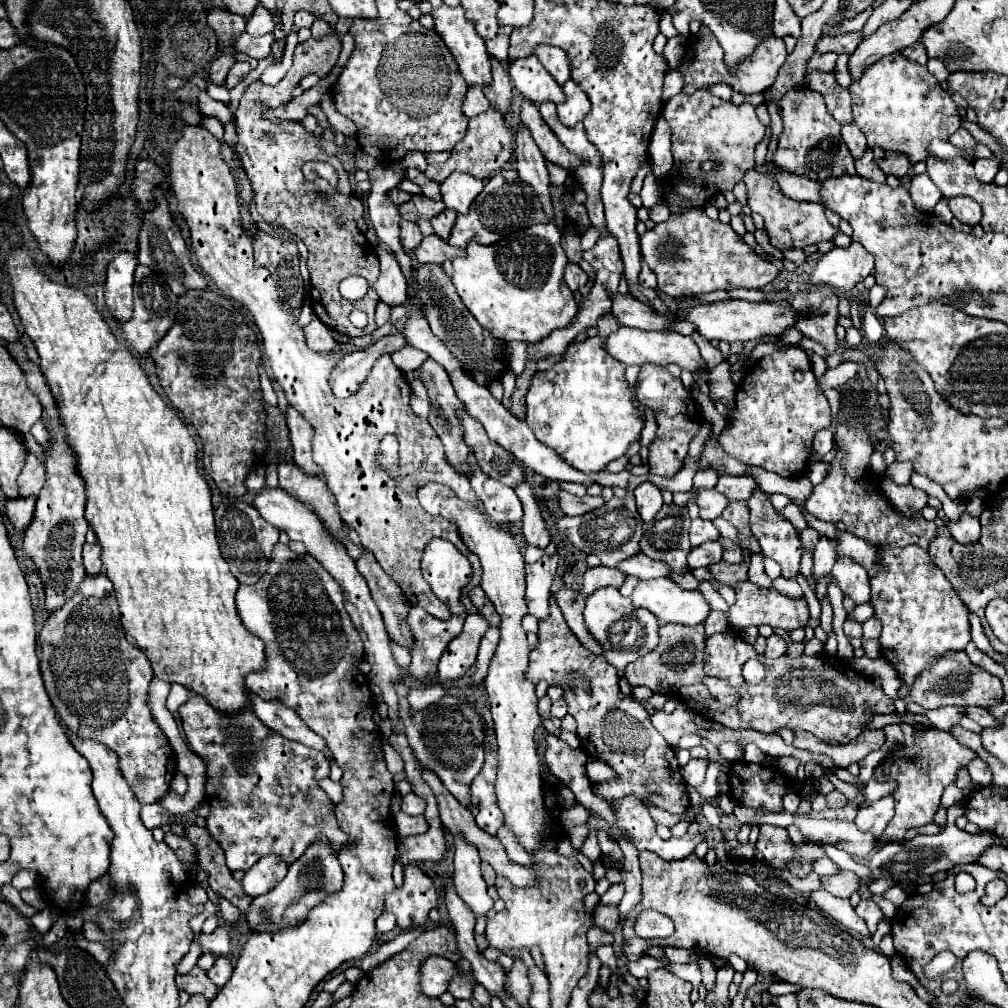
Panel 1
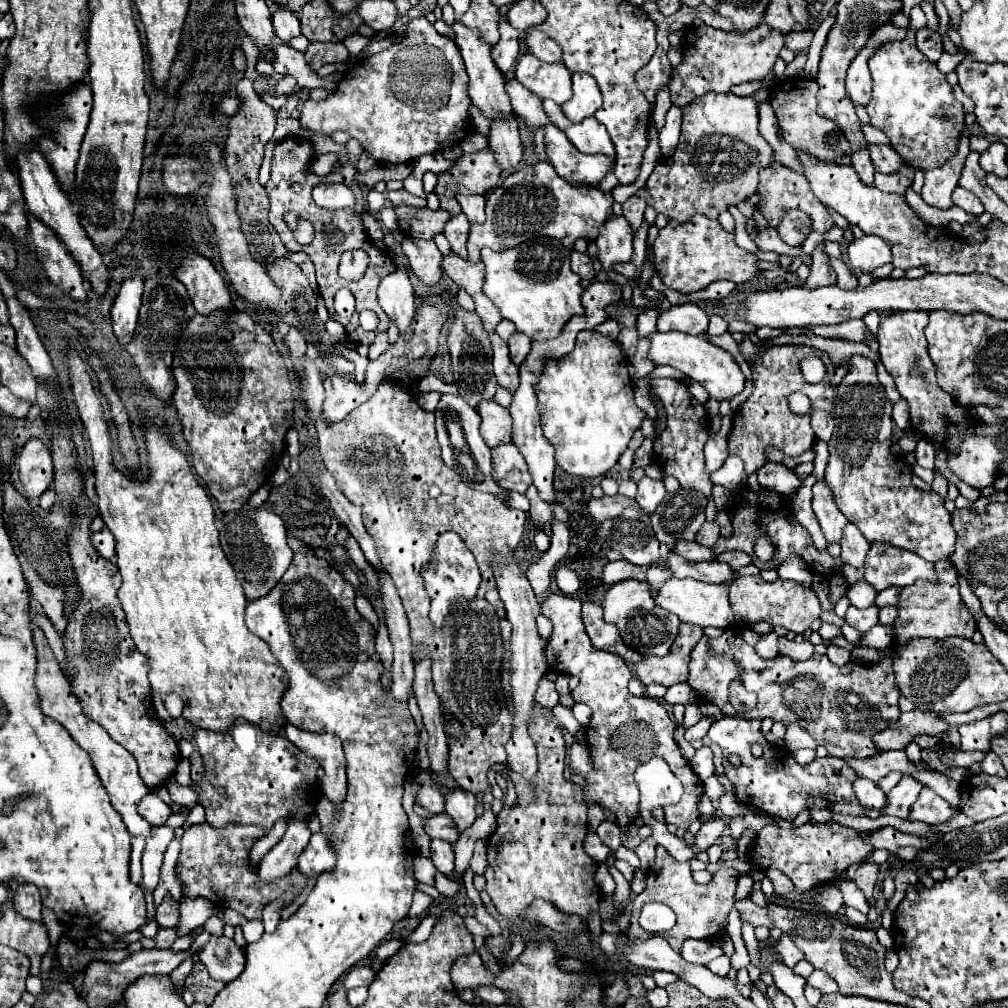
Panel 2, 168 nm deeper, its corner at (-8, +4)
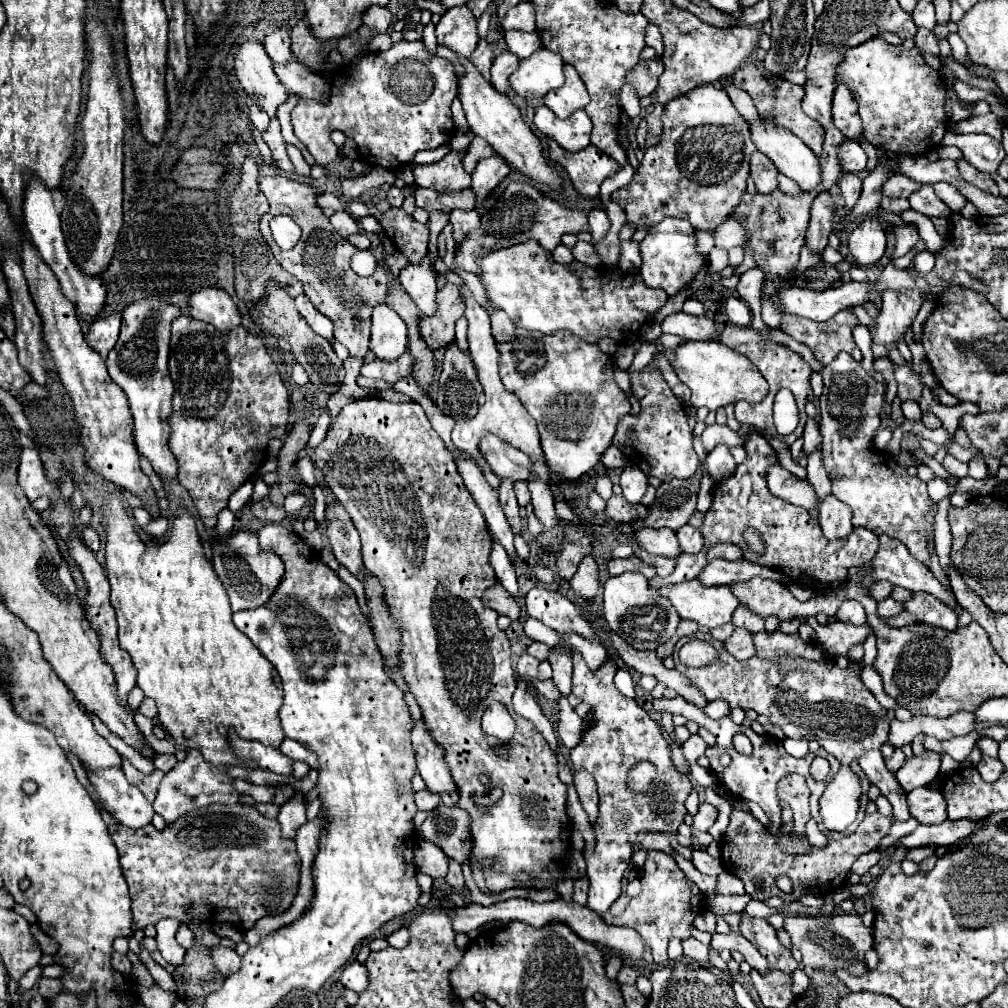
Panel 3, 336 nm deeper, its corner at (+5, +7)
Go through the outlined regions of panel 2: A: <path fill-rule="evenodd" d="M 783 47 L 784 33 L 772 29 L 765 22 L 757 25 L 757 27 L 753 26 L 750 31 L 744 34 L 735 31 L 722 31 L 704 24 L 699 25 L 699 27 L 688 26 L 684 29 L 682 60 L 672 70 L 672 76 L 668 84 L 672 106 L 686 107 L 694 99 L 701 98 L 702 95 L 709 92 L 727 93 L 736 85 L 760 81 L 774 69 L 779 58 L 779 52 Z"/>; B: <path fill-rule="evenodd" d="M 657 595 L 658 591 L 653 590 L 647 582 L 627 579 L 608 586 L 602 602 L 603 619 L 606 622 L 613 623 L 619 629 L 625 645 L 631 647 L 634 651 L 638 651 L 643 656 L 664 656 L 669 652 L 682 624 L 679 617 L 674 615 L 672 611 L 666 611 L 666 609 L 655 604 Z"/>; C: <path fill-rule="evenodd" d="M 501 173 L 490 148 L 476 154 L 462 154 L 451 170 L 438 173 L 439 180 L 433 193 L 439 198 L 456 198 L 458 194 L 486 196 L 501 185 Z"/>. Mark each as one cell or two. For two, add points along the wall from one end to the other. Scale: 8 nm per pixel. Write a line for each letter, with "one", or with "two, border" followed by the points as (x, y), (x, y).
A: one
B: one
C: one

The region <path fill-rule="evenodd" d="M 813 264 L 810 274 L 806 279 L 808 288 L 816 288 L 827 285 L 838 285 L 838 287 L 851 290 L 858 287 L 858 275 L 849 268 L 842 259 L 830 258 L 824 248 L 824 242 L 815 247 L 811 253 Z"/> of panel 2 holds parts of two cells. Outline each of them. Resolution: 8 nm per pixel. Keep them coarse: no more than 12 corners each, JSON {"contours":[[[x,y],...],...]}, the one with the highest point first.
{"contours":[[[824,242],[811,253],[808,288],[836,284]],[[830,258],[836,285],[858,287],[858,275],[842,259]]]}

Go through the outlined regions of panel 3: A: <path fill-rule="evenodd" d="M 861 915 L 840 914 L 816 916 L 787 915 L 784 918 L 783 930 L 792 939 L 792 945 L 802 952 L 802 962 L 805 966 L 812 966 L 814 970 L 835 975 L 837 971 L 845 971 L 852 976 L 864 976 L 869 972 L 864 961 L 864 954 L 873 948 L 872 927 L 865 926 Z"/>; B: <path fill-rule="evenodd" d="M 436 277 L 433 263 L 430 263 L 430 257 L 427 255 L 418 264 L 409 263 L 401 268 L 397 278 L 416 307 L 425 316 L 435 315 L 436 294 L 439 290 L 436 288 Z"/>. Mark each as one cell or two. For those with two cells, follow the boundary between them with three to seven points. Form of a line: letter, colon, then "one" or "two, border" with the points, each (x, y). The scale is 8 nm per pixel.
A: one
B: one

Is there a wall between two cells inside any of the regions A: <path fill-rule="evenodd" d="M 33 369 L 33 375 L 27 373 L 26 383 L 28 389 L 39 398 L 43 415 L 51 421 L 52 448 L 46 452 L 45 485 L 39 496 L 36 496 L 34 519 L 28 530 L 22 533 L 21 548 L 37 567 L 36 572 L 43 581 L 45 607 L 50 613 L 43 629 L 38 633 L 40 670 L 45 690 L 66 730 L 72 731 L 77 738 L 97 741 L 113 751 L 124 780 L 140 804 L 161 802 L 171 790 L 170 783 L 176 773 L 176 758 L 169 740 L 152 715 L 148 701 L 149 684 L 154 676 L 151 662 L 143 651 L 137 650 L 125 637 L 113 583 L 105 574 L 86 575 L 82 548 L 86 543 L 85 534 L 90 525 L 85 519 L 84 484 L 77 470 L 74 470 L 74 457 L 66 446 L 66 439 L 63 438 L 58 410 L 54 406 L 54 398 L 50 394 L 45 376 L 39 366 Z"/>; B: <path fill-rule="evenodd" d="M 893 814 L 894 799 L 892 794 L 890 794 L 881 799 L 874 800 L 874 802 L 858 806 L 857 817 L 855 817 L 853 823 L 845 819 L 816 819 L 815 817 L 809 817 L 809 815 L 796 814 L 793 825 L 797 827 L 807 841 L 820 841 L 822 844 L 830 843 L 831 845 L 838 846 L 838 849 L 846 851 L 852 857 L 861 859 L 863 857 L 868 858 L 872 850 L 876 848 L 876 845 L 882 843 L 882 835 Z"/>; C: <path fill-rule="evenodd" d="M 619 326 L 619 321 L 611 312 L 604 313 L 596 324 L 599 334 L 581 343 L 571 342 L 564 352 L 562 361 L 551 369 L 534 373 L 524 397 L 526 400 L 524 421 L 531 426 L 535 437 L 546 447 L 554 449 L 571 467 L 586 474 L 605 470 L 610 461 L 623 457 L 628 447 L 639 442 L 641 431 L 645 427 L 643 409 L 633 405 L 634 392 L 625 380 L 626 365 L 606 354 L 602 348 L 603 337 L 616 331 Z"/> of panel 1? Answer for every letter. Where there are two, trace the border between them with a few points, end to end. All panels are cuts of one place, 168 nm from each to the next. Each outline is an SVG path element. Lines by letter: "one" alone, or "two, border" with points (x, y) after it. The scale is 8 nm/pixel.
A: two, border (86, 575), (68, 600), (50, 613)
B: two, border (854, 822), (862, 831), (881, 839)
C: one

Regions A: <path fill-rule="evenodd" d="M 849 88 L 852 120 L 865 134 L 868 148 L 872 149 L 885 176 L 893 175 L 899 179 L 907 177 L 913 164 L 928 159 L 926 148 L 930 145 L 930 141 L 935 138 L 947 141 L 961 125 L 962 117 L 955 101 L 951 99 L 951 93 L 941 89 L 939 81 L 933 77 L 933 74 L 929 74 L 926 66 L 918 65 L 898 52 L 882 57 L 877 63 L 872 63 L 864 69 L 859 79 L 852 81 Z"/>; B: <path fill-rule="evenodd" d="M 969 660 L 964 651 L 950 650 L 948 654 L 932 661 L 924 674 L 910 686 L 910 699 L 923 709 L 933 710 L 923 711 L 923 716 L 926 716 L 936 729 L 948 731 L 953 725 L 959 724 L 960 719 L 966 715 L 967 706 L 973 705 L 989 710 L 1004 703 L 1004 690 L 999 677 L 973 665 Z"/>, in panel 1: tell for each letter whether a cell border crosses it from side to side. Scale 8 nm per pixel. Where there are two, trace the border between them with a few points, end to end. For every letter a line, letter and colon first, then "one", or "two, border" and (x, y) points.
A: two, border (872, 149), (880, 147), (882, 149), (900, 151), (908, 157), (912, 164)
B: two, border (965, 708), (963, 706), (944, 705), (932, 709)

